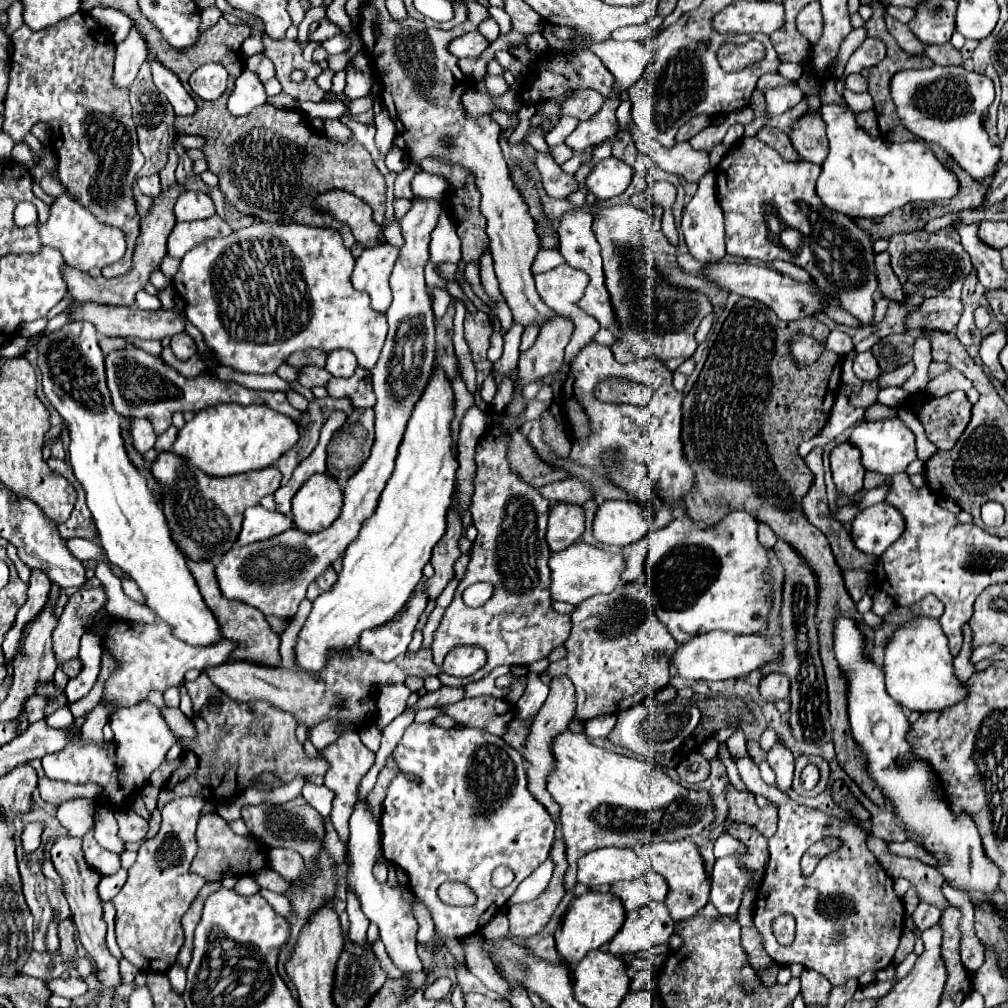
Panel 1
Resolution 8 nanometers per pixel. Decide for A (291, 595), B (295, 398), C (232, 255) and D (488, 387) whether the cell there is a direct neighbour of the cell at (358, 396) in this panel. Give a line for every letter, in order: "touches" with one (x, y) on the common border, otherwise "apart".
A: touches (373, 389)
B: apart
C: touches (364, 367)
D: apart

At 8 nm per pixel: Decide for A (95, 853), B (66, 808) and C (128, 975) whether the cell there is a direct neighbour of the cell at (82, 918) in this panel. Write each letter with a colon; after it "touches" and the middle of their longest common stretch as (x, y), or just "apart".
A: touches (85, 860)
B: touches (74, 836)
C: touches (119, 972)

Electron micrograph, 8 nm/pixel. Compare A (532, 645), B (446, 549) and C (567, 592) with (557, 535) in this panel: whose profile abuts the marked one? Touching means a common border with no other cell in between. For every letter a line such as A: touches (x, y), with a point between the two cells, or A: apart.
A: touches (546, 530)
B: apart
C: touches (566, 547)

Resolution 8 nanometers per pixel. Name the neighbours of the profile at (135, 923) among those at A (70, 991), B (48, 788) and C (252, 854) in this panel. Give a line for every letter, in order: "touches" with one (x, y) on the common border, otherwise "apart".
A: apart
B: apart
C: touches (196, 855)

